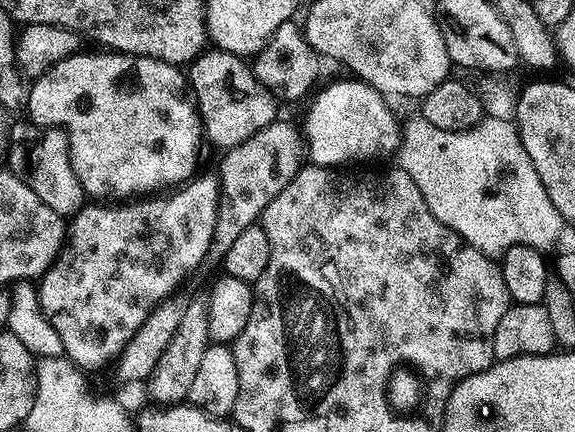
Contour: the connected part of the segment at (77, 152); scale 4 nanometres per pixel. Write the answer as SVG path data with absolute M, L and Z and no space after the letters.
M77 51L71 57L62 59L62 63L52 65L44 74L31 82L27 90L26 113L29 113L31 124L41 127L55 127L68 134L68 150L70 163L74 167L74 175L78 175L78 183L84 188L85 194L92 199L132 199L137 195L152 195L157 191L167 190L169 187L179 186L189 180L197 172L196 152L202 142L202 127L199 114L186 92L186 77L177 66L165 61L150 59L149 57L132 57L129 53L115 51L99 51L100 53L83 53Z

